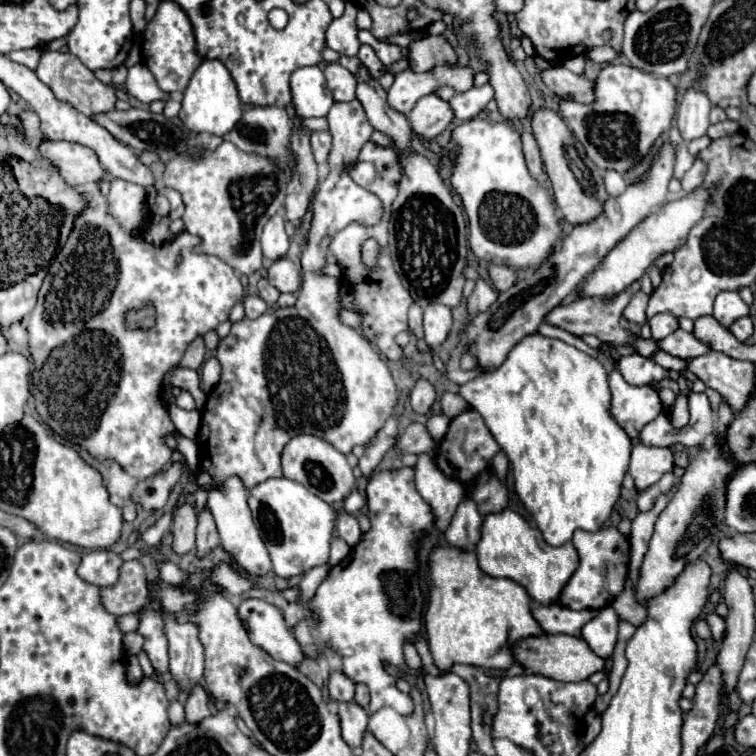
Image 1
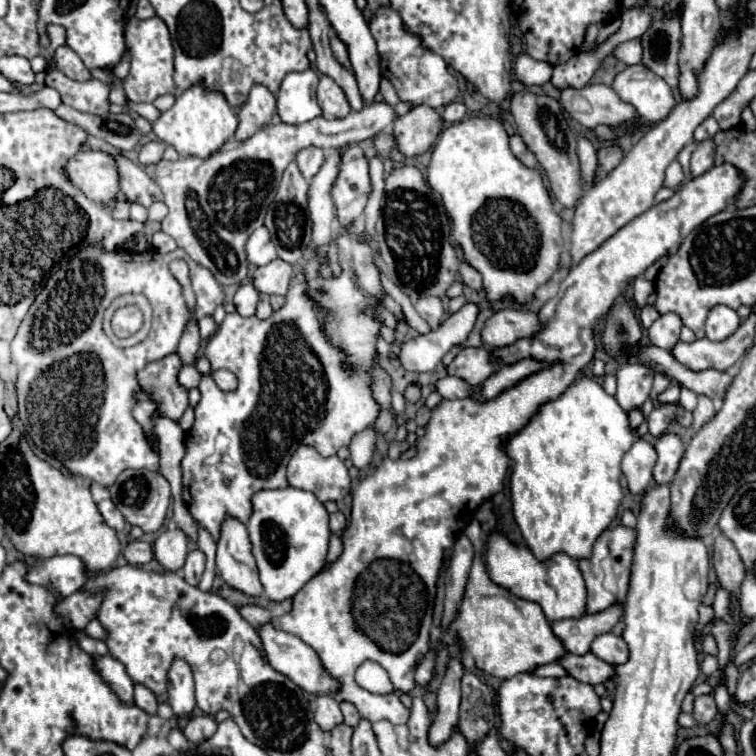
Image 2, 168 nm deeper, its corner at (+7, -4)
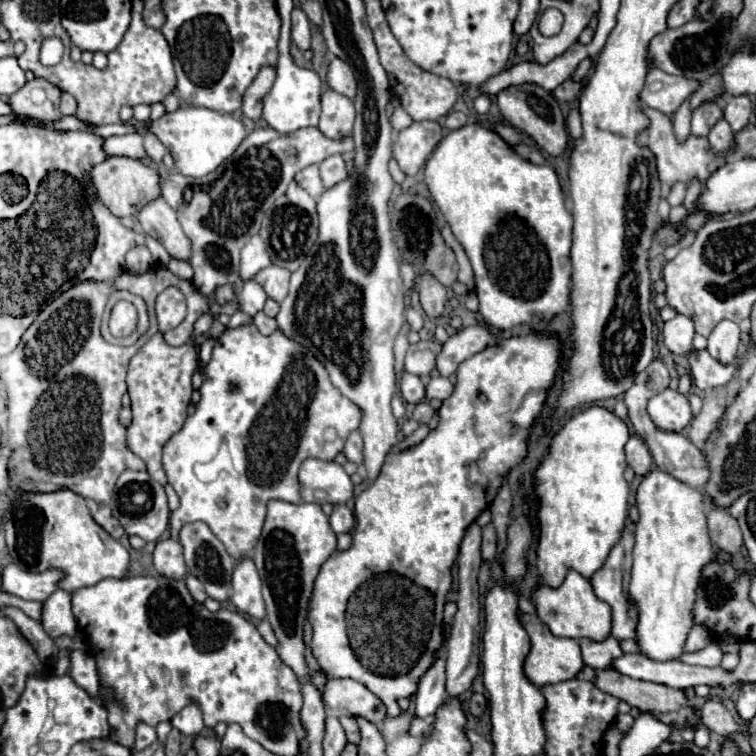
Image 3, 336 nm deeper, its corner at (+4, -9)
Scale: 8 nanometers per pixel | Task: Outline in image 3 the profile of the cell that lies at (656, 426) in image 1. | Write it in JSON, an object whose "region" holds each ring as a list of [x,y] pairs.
{"region":[[[670,388],[650,398],[648,414],[660,430],[668,430],[668,432],[680,432],[692,420],[688,398],[678,390],[670,390]]]}

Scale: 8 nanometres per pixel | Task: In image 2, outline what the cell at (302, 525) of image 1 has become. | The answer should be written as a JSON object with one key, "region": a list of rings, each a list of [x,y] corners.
{"region":[[[295,487],[261,489],[251,497],[251,503],[253,513],[245,525],[251,535],[261,583],[271,601],[283,601],[293,597],[323,569],[331,537],[329,513],[313,493]]]}

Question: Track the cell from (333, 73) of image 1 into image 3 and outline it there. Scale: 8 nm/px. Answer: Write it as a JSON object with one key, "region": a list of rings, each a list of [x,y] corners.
{"region":[[[330,88],[322,94],[322,114],[318,130],[332,140],[342,140],[352,134],[354,124],[354,104],[350,98],[332,92]]]}

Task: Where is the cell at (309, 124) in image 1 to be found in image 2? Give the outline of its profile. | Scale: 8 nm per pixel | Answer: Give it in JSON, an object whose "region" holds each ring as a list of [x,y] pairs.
{"region":[[[373,101],[369,107],[365,105],[363,111],[351,111],[343,119],[327,121],[325,117],[317,117],[301,125],[279,123],[263,127],[247,141],[237,143],[229,139],[207,159],[161,159],[155,165],[155,183],[161,187],[163,201],[169,207],[169,215],[163,219],[163,231],[171,235],[193,261],[207,267],[221,285],[239,285],[249,273],[245,243],[249,235],[263,225],[283,171],[295,159],[297,151],[309,145],[321,149],[355,145],[391,127],[395,119],[397,113],[389,103]]]}

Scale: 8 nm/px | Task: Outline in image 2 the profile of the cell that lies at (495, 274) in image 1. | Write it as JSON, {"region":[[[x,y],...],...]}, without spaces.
{"region":[[[461,263],[461,267],[459,267],[459,275],[461,275],[461,281],[465,283],[465,285],[469,285],[471,289],[475,289],[475,291],[481,291],[483,289],[483,279],[481,279],[481,273],[477,271],[477,269],[473,269],[469,263]]]}

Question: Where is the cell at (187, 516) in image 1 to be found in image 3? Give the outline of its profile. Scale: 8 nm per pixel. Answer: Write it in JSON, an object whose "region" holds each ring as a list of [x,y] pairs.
{"region":[[[160,540],[154,548],[152,554],[154,560],[154,568],[158,574],[166,576],[166,578],[174,578],[174,580],[182,580],[186,576],[186,568],[184,568],[184,554],[180,548],[178,540]]]}

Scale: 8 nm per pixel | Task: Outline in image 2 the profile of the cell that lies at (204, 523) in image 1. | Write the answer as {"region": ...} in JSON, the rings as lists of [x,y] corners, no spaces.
{"region":[[[191,549],[183,565],[183,579],[189,585],[199,585],[203,569],[205,569],[205,553],[201,549]]]}

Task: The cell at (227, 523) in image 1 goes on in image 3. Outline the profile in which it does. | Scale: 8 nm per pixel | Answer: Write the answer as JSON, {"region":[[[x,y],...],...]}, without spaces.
{"region":[[[252,558],[240,560],[232,574],[232,588],[234,588],[232,604],[240,612],[244,612],[252,618],[258,618],[258,620],[262,620],[266,616],[260,586],[262,586],[260,576],[256,572],[256,566],[252,564]]]}

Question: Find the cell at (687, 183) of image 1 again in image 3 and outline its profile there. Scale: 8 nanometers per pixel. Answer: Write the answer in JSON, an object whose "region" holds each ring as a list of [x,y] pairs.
{"region":[[[720,118],[720,120],[712,126],[712,130],[710,130],[710,134],[708,134],[708,140],[710,140],[712,148],[716,148],[718,152],[726,152],[726,148],[728,148],[730,142],[734,140],[734,132],[732,132],[730,124],[728,124],[724,118]]]}

